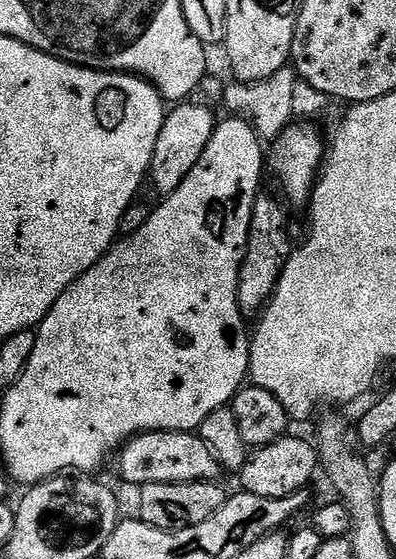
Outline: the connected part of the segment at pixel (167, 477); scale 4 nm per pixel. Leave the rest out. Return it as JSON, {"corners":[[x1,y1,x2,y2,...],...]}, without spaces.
{"corners":[[147,430,131,438,117,451,118,474,133,488,148,484,180,484,181,482,218,482,223,477,222,465,208,452,208,444,197,433,181,430]]}

